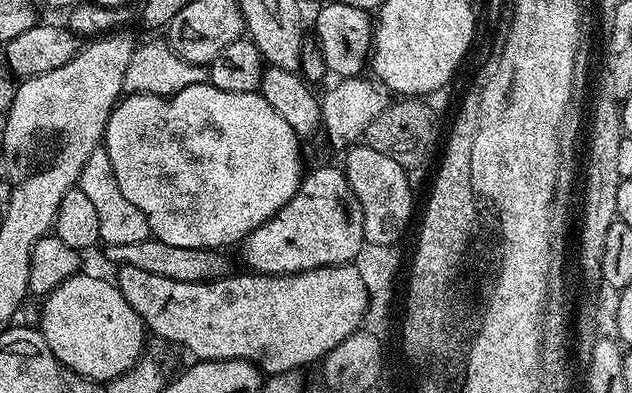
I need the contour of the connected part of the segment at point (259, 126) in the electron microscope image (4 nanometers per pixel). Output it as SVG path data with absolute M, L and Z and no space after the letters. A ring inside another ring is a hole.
M208 82L187 86L187 90L179 90L173 96L152 96L151 94L129 94L118 100L113 107L113 113L109 115L109 121L105 127L103 137L103 152L109 156L111 169L114 170L115 179L122 191L123 198L135 206L147 220L147 226L152 232L152 239L167 242L167 246L183 246L184 248L215 248L224 249L224 244L236 245L244 241L263 222L267 222L297 192L303 179L303 167L301 168L301 148L299 137L271 106L262 98L260 91L244 92L243 94L231 94L231 90L219 90Z

